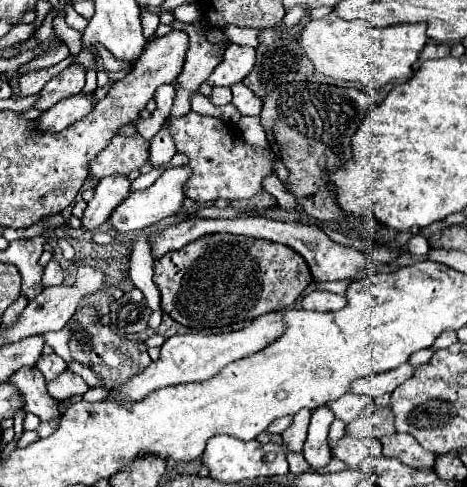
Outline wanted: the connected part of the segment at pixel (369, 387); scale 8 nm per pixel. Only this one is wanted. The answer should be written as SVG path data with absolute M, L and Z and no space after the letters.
M404 363L398 369L392 369L392 371L386 371L386 373L378 373L374 377L358 379L358 383L354 381L350 391L358 393L358 395L368 395L368 397L380 397L384 393L392 393L398 385L402 385L408 377L412 377L412 373L414 373L414 367Z

